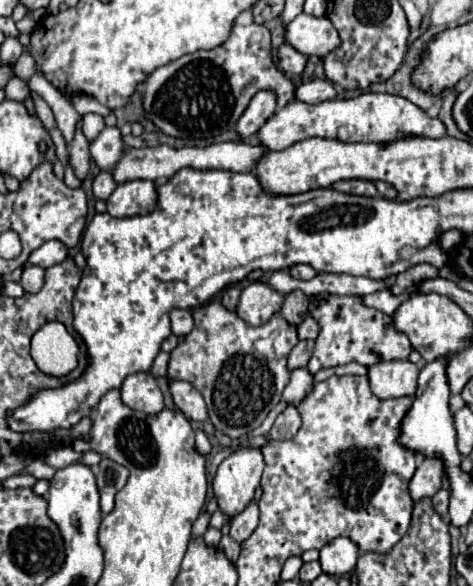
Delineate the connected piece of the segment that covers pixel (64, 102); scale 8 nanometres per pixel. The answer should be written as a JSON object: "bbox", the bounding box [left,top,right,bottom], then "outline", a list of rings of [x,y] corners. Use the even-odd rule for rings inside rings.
{"bbox":[29,74,81,146],"outline":[[[33,74],[31,80],[29,80],[29,88],[39,94],[47,104],[49,108],[53,110],[55,114],[55,122],[57,122],[57,128],[61,130],[67,146],[69,142],[73,140],[73,132],[77,128],[77,124],[81,122],[81,116],[77,114],[77,110],[73,108],[71,100],[67,96],[63,96],[51,82],[47,82],[41,74]]]}

